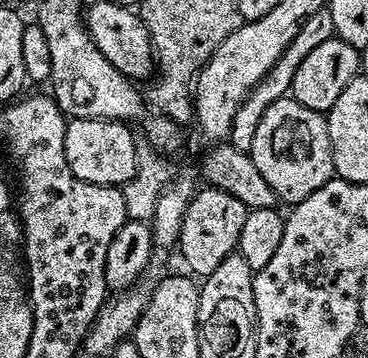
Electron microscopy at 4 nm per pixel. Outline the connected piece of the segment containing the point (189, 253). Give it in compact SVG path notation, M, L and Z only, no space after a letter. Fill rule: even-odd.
M203 185L191 196L185 209L185 217L181 221L181 233L177 244L177 252L183 258L188 272L195 277L206 277L225 261L239 246L241 225L245 225L248 208L233 193L225 193L225 189L217 189Z

